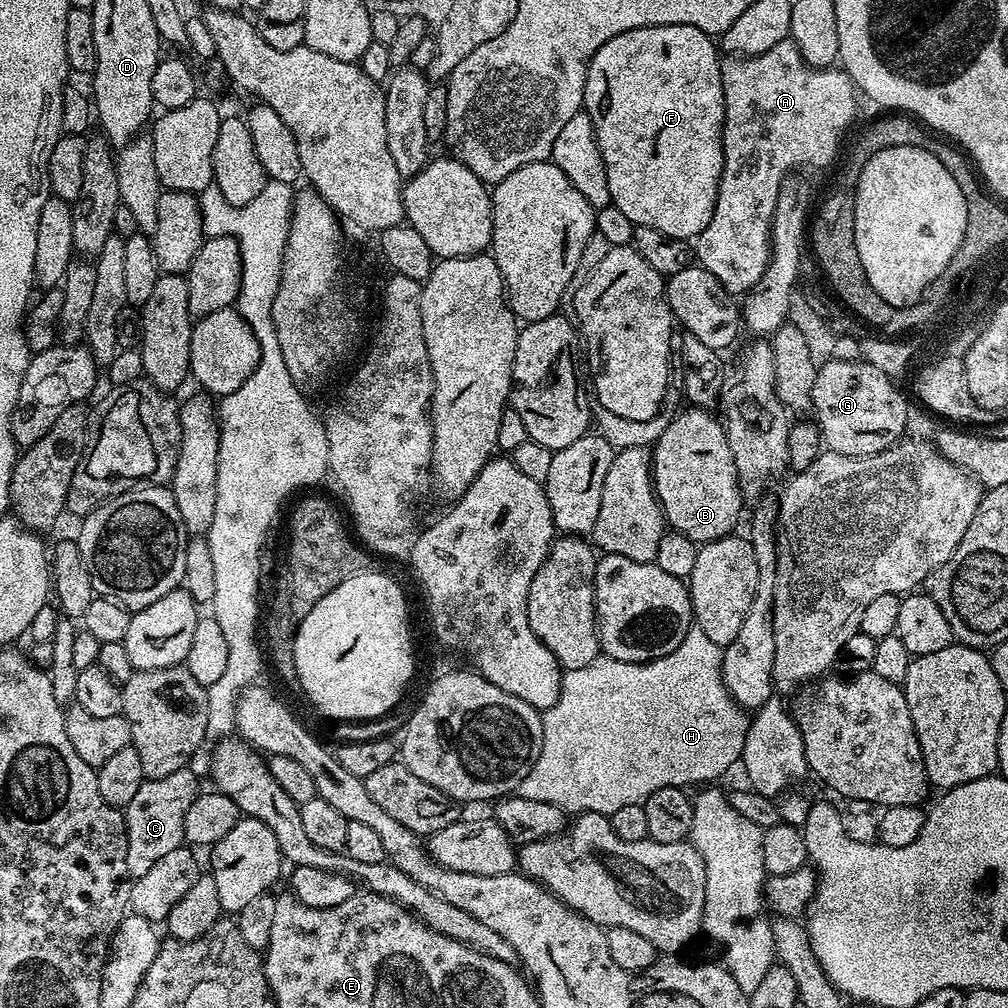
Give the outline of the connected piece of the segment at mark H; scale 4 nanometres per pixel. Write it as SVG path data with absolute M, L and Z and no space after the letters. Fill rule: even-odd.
M694 626L688 631L686 638L682 638L682 646L678 646L678 650L657 660L648 660L645 664L635 664L634 662L618 662L614 658L601 654L596 657L594 662L590 662L590 666L578 666L578 670L565 671L558 702L554 702L554 706L550 706L542 716L542 750L538 750L538 762L534 762L534 766L530 766L530 774L526 774L526 778L522 778L518 795L530 802L546 802L550 806L558 806L568 814L597 812L611 817L612 812L619 810L621 806L643 804L646 797L654 794L654 790L684 788L689 786L688 784L704 786L709 782L716 782L716 779L732 763L735 765L739 761L750 723L749 713L741 708L735 698L726 690L722 676L723 657L722 649L714 642L710 642L710 638L706 638L706 634L702 634L700 628Z

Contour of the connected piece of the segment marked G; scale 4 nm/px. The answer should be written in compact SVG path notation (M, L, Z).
M863 359L823 361L816 370L811 406L823 447L843 456L869 456L899 444L908 424L908 400L896 386L895 379Z

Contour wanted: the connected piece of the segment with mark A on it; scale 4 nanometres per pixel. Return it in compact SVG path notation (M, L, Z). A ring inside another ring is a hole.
M791 38L757 56L725 55L720 62L720 73L724 95L724 165L714 214L706 230L694 240L694 260L699 267L710 270L729 294L747 294L760 281L768 265L772 215L782 182L803 164L808 168L824 168L835 158L840 139L856 116L858 89L839 67L823 70L809 67Z

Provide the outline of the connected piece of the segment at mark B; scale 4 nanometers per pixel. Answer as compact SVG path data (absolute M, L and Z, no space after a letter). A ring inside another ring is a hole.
M695 406L685 407L685 412L680 412L675 417L669 419L666 430L662 430L662 434L656 439L654 451L652 452L652 484L656 488L656 497L660 500L660 509L664 511L664 518L667 527L671 531L678 534L686 534L686 538L690 538L697 546L708 544L712 540L717 540L723 536L729 535L733 531L732 528L740 520L740 504L742 505L742 497L740 495L740 483L738 482L738 474L734 466L734 454L730 454L730 442L728 435L724 433L724 425L719 419L712 417L711 411Z

